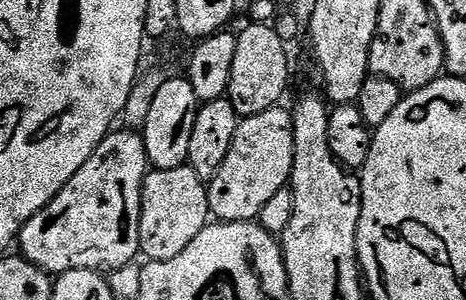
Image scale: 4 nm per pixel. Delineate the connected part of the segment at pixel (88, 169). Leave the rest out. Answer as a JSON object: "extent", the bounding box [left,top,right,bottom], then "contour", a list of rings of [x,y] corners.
{"extent":[18,129,149,275],"contour":[[[134,129],[111,131],[106,140],[96,149],[96,153],[92,153],[92,157],[80,167],[79,172],[68,181],[64,189],[22,227],[18,238],[18,249],[22,257],[51,275],[76,269],[109,273],[131,266],[136,261],[135,257],[138,257],[141,252],[140,209],[143,181],[149,169],[146,146],[141,134]]]}

